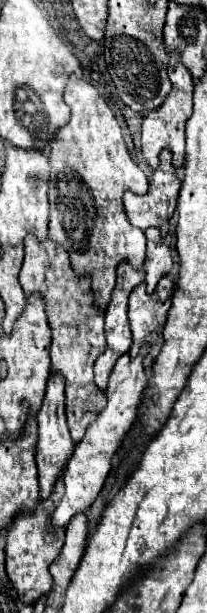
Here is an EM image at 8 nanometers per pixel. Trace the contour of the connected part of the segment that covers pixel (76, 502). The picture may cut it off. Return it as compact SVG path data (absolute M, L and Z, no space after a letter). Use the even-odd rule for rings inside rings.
M123 355L113 371L111 371L111 377L109 377L109 385L107 385L107 391L105 391L105 397L107 397L107 407L103 409L103 413L97 415L97 419L93 423L89 423L87 431L85 431L85 437L75 445L75 451L69 459L69 465L65 469L65 475L63 475L63 483L65 483L65 495L61 499L61 503L57 505L55 513L53 513L53 527L67 527L67 523L83 513L93 501L95 497L99 495L109 471L111 471L111 461L113 461L113 455L117 453L117 449L121 447L127 431L131 429L133 421L137 419L137 411L139 411L139 403L141 403L141 397L143 397L143 391L147 387L147 377L145 377L145 371L143 371L143 355L131 359L129 355Z

